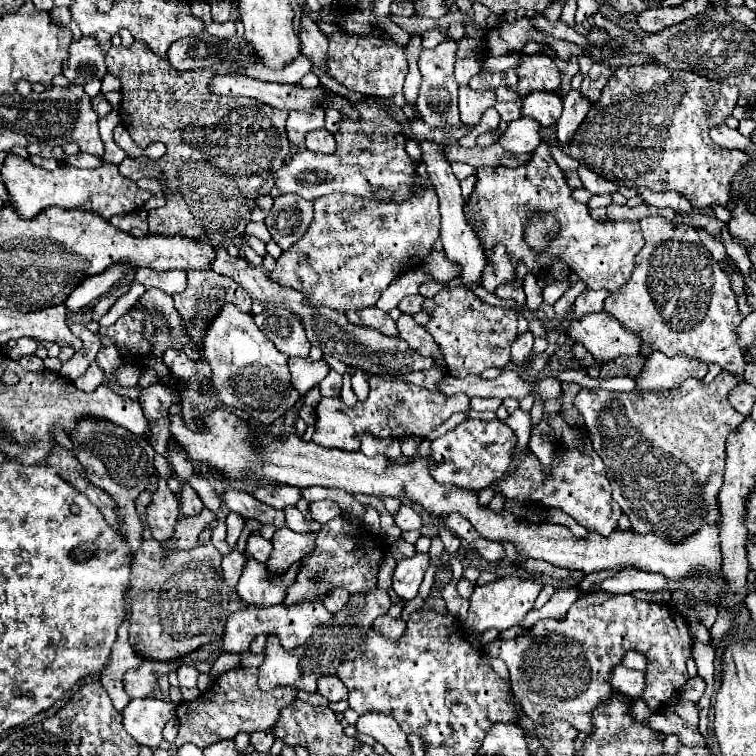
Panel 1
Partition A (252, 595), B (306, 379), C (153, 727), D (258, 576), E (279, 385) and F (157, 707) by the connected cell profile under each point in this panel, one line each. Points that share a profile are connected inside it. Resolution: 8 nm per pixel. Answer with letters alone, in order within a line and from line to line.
A D
B
C F
E

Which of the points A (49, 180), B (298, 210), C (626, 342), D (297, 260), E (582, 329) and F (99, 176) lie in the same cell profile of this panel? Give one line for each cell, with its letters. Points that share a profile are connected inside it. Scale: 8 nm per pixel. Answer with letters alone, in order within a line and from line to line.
A F
B
C E
D

